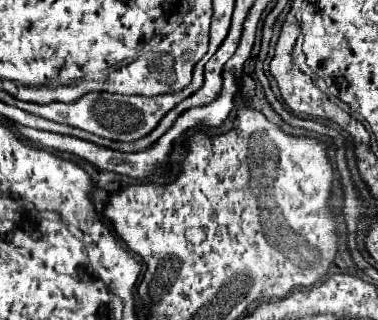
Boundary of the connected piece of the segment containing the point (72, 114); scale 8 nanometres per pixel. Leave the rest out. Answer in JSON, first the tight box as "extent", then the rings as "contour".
{"extent":[61,45,219,141],"contour":[[[209,45],[209,51],[193,69],[193,81],[185,89],[181,89],[181,93],[163,93],[161,97],[129,97],[129,95],[119,95],[119,93],[85,93],[85,97],[79,97],[79,101],[65,103],[65,109],[61,109],[61,123],[91,131],[99,137],[107,137],[107,139],[115,139],[115,141],[139,139],[139,137],[147,135],[149,131],[153,131],[155,125],[159,123],[159,119],[173,105],[177,105],[179,101],[183,101],[185,97],[189,97],[203,85],[203,65],[217,49],[219,49],[219,45]]]}

